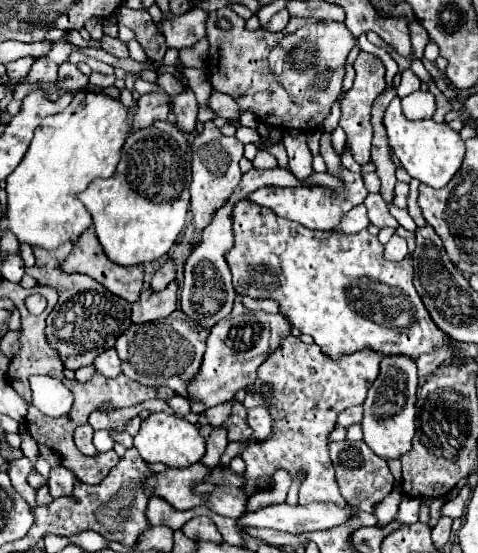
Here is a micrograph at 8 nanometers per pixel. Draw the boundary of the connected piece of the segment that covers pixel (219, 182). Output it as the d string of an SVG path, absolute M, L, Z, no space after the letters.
M206 122L204 132L194 136L190 150L192 150L192 186L190 186L192 200L190 200L190 210L192 210L192 218L194 218L194 236L192 236L192 250L194 250L194 246L200 242L202 230L210 224L212 214L228 202L234 188L240 184L242 172L240 172L238 162L242 158L244 144L238 142L236 138L222 136L214 122Z

